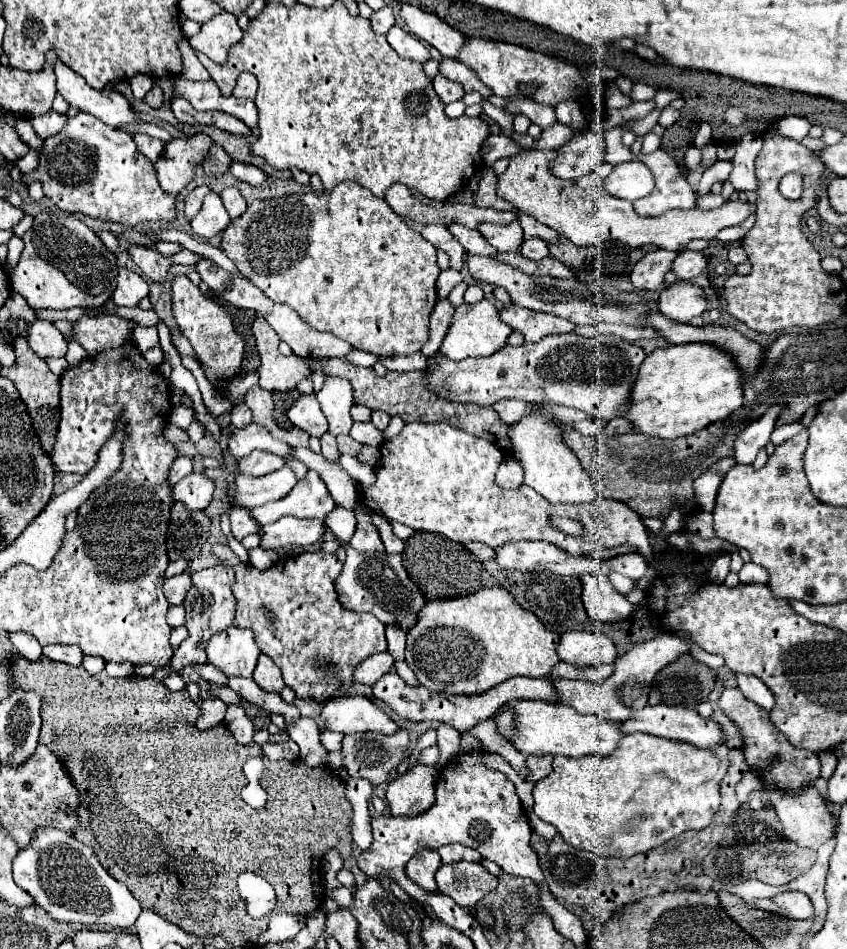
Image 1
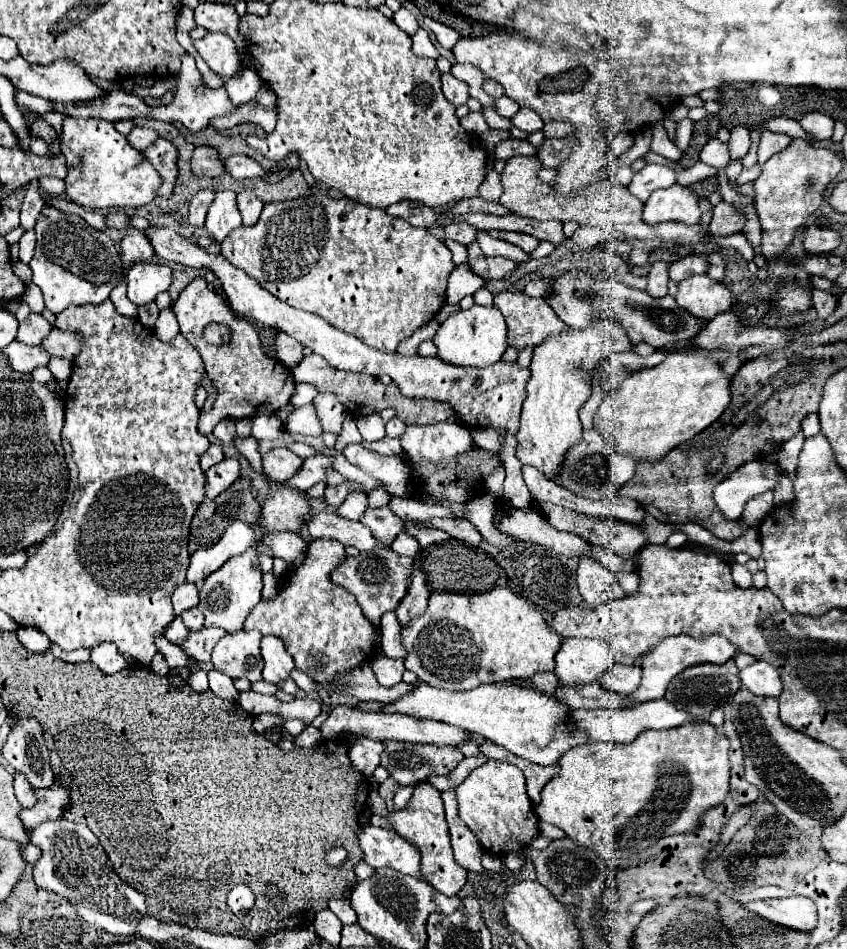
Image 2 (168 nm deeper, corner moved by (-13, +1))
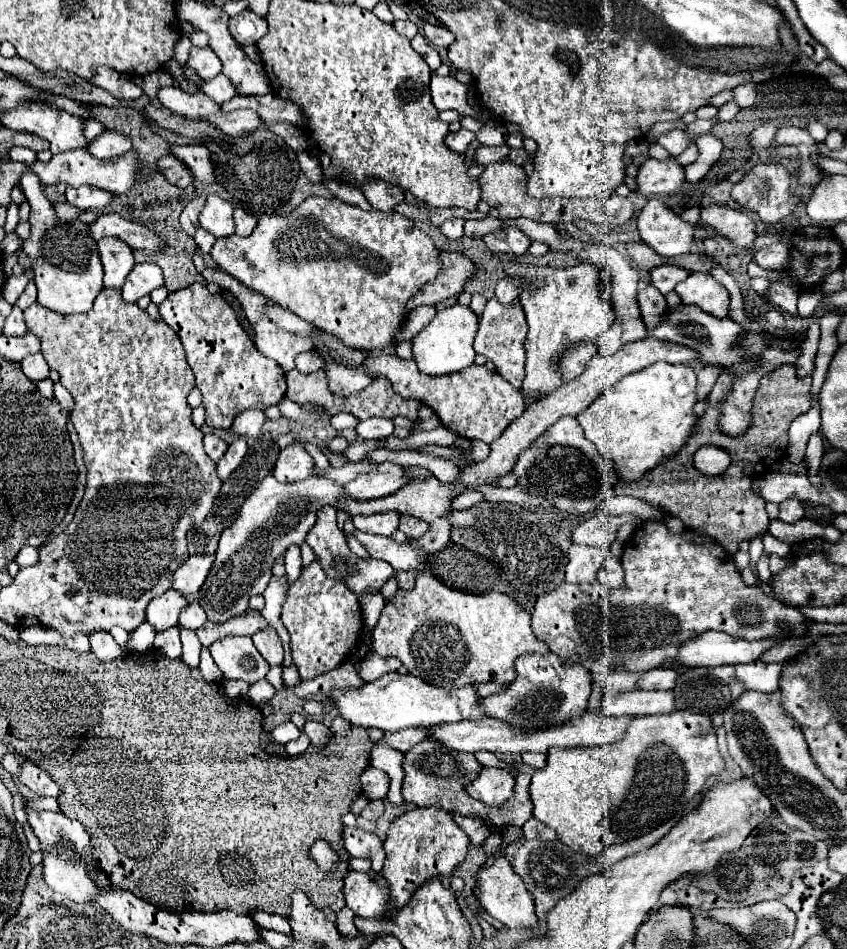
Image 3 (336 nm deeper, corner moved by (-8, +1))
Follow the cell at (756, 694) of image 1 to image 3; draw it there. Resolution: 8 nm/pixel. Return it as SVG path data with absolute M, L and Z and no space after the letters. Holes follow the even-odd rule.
M750 662L736 666L736 678L744 682L746 690L758 692L776 692L778 690L778 676L782 664L764 664L764 662Z

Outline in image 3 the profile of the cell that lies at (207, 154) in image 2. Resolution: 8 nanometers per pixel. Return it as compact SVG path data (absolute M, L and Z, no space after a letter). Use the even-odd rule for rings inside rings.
M174 154L164 156L164 160L158 160L158 166L162 168L166 180L168 180L170 184L178 186L178 188L186 188L186 186L194 180L190 168L188 168L180 158L176 158Z

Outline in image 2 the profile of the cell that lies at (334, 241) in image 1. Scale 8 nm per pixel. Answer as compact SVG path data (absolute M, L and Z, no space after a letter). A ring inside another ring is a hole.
M325 194L265 204L255 226L239 226L235 232L229 232L221 242L221 254L279 300L319 314L335 328L381 352L395 352L401 340L435 318L445 304L447 276L455 268L449 248L427 228L393 218L383 208L369 208L349 198L335 200Z

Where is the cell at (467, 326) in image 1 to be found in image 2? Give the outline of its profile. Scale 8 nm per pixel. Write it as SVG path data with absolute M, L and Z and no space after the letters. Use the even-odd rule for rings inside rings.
M473 304L469 310L459 310L451 314L433 336L437 346L437 358L455 366L491 366L501 360L501 354L507 350L507 324L503 314L495 306L477 306Z

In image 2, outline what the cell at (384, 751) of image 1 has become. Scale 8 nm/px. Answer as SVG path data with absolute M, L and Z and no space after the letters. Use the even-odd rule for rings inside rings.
M389 742L381 754L381 766L385 766L401 786L415 786L429 776L447 776L463 758L457 748Z

